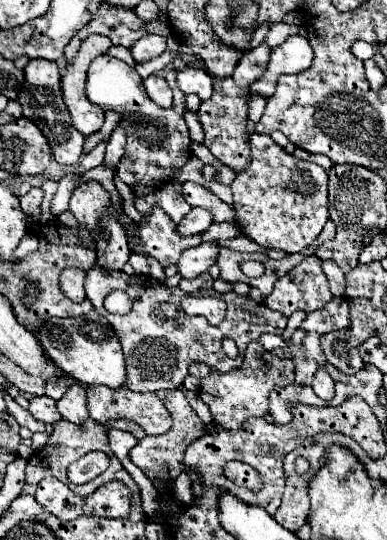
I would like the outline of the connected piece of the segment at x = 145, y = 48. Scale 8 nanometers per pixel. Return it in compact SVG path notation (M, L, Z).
M145 35L141 37L133 49L131 49L131 55L137 63L145 63L153 57L159 57L163 51L167 49L167 37L161 37L161 35Z

